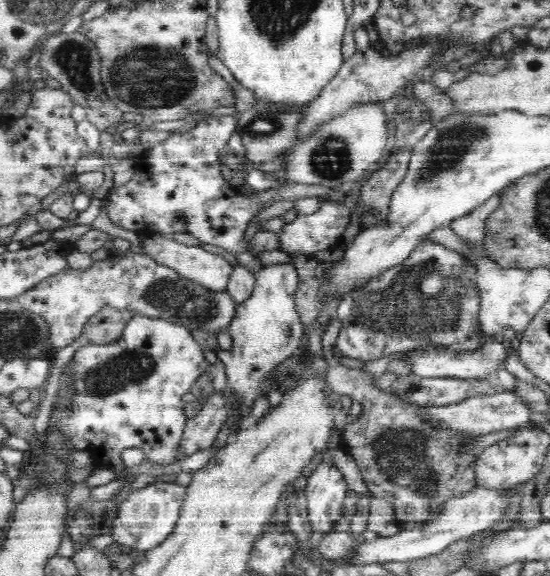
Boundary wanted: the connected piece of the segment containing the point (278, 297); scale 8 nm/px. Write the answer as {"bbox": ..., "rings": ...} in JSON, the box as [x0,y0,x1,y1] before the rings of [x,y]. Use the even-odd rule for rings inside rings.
{"bbox":[214,262,305,417],"rings":[[[293,262],[265,264],[253,275],[254,286],[251,296],[235,306],[228,330],[233,338],[233,351],[225,353],[214,350],[217,359],[225,364],[228,390],[241,397],[243,417],[251,413],[251,404],[264,393],[259,381],[288,357],[296,356],[300,340],[305,335],[296,307],[299,287],[299,270]]]}

